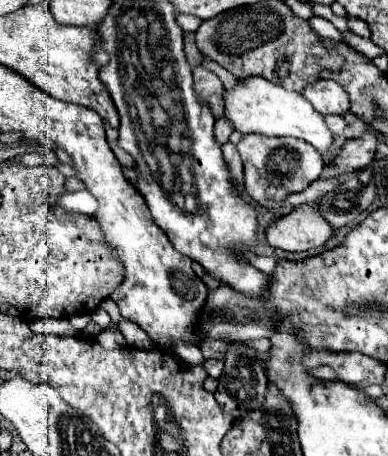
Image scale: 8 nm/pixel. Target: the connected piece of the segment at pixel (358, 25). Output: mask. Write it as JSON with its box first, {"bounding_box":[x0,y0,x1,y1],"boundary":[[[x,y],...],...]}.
{"bounding_box":[349,16,370,38],"boundary":[[[349,16],[349,29],[356,35],[370,38],[369,27],[363,22],[363,20],[357,20],[357,18],[351,18],[351,16]]]}

